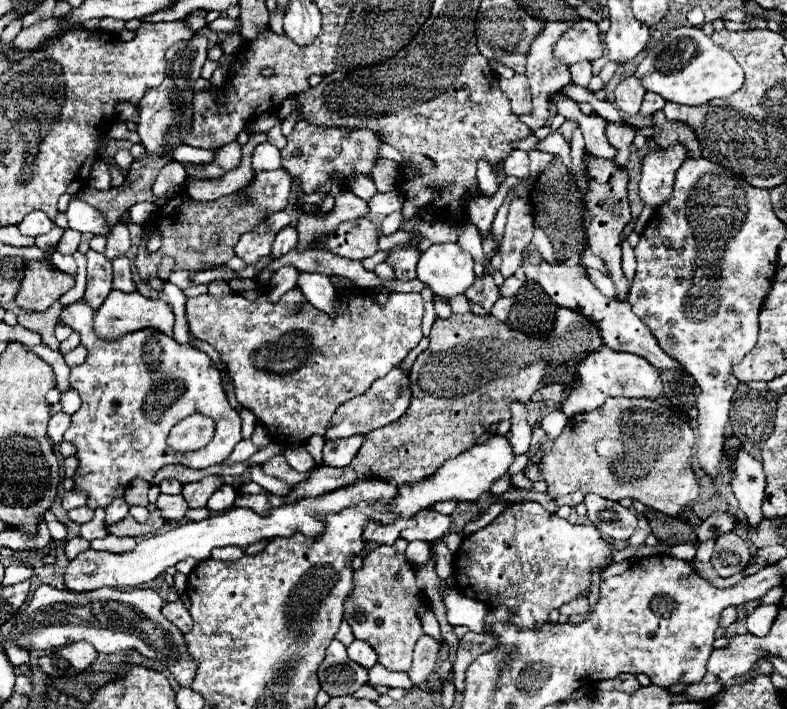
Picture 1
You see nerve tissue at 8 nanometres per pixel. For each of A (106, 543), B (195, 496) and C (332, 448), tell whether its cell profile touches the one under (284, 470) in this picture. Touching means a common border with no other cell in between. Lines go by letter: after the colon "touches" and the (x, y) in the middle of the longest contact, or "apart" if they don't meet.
A: apart
B: apart
C: apart

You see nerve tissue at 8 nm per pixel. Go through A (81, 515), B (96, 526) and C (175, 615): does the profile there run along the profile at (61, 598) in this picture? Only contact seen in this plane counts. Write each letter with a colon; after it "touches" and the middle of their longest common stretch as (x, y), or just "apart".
A: apart
B: apart
C: touches (171, 621)

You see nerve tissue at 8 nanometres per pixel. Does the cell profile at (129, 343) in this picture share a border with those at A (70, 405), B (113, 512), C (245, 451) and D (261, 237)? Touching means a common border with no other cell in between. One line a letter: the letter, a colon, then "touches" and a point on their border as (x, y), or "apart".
A: touches (80, 399)
B: touches (112, 500)
C: touches (232, 451)
D: apart

